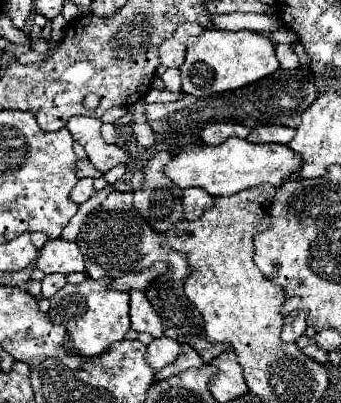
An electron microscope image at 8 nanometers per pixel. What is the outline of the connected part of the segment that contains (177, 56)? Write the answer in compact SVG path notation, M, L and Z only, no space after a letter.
M185 23L183 27L179 27L179 31L159 47L161 63L165 67L181 67L183 59L185 59L187 39L191 35L199 35L201 31L203 31L203 27L197 23Z

